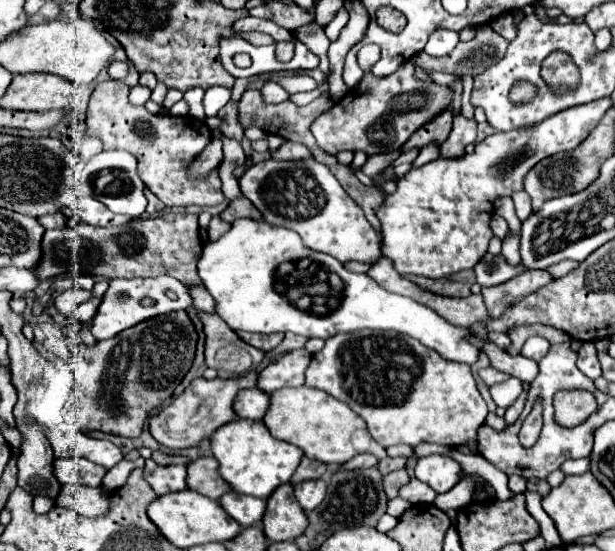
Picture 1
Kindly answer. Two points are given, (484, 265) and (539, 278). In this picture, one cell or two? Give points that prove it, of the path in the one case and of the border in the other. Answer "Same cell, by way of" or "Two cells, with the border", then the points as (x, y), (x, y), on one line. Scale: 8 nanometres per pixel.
Two cells, with the border (482, 288), (501, 285), (518, 275), (522, 275), (523, 272), (529, 269)

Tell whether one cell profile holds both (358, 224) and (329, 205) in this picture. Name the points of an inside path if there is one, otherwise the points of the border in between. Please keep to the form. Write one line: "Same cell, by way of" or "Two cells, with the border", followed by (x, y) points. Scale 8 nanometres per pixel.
Same cell, by way of (353, 224)

